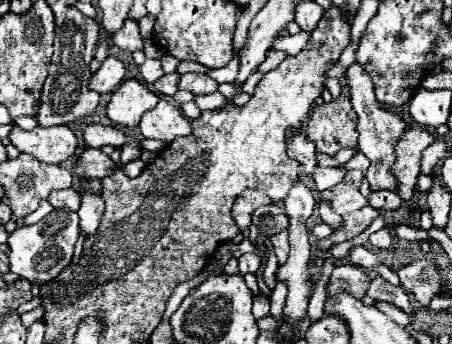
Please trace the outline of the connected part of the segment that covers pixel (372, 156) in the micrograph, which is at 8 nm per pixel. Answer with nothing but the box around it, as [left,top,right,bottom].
[344,63,406,191]

